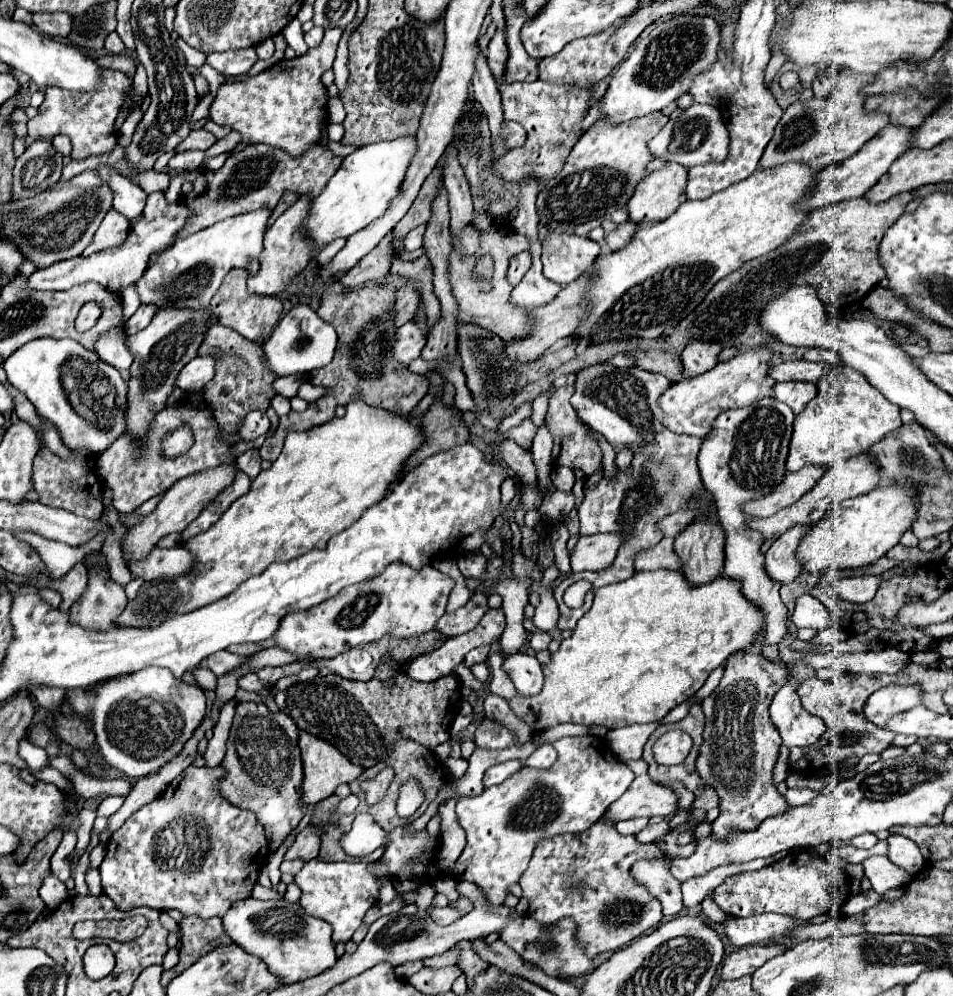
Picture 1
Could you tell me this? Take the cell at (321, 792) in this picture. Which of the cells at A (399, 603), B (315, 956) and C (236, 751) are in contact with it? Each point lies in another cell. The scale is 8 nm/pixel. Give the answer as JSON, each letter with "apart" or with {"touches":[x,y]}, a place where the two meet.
{"A":"apart","B":"apart","C":{"touches":[301,769]}}

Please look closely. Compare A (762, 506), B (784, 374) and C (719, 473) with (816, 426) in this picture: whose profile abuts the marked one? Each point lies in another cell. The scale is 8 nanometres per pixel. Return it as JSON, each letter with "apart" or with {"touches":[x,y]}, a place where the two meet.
{"A":{"touches":[804,465]},"B":{"touches":[823,374]},"C":{"touches":[789,444]}}

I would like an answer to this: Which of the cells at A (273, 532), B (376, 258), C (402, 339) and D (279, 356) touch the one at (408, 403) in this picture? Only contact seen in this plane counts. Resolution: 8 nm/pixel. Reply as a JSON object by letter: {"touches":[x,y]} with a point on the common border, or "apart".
{"A":{"touches":[377,407]},"B":{"touches":[358,287]},"C":{"touches":[392,351]},"D":{"touches":[335,344]}}

